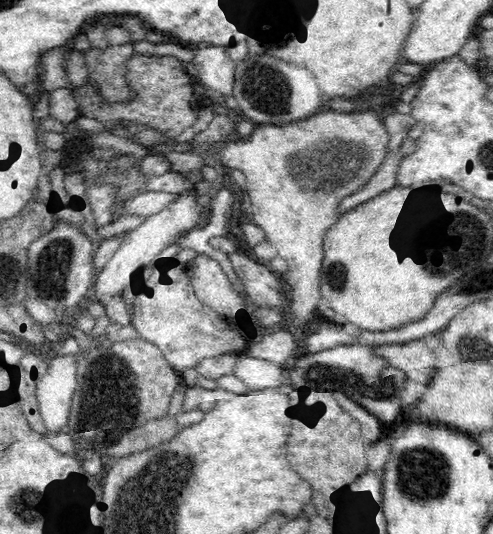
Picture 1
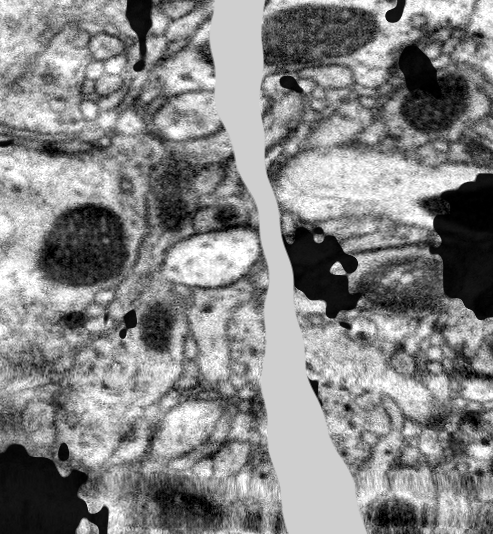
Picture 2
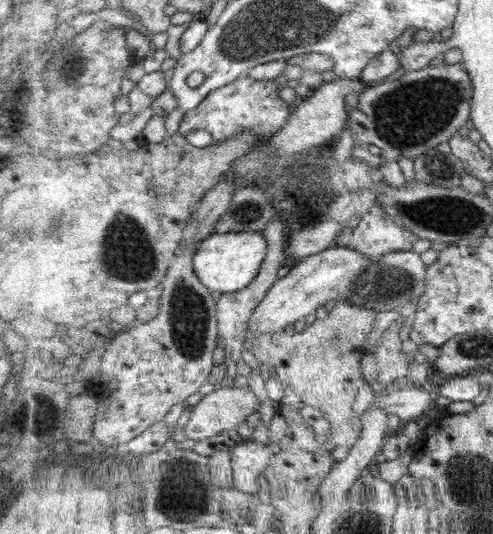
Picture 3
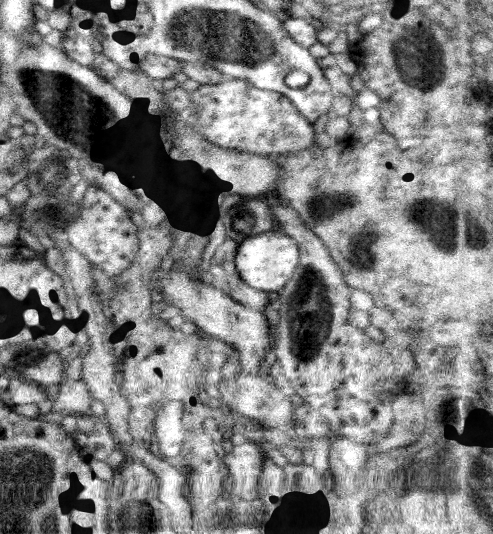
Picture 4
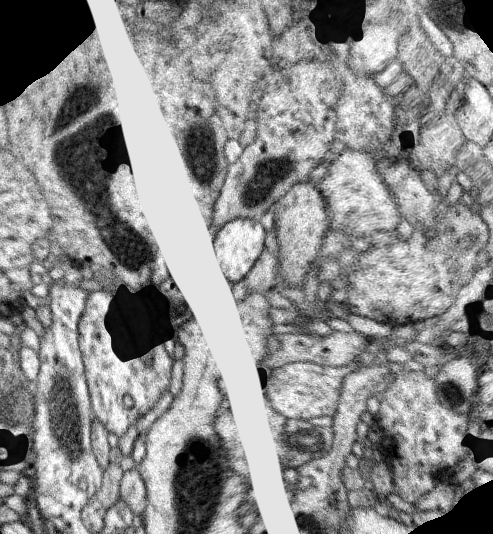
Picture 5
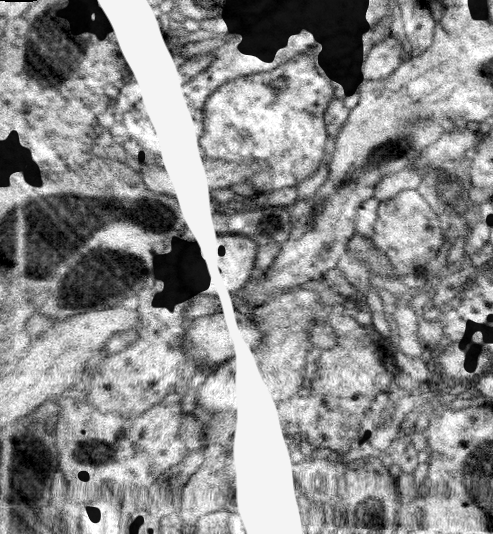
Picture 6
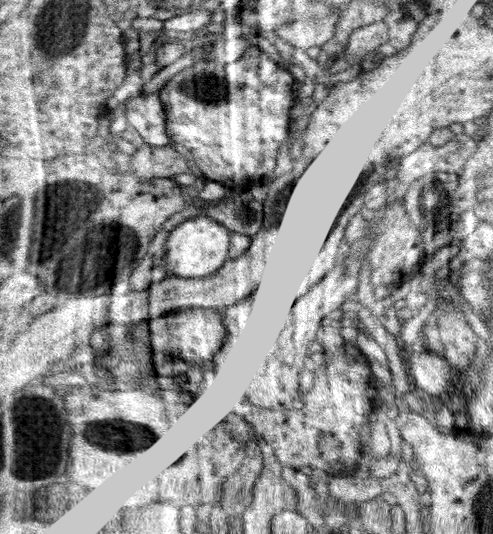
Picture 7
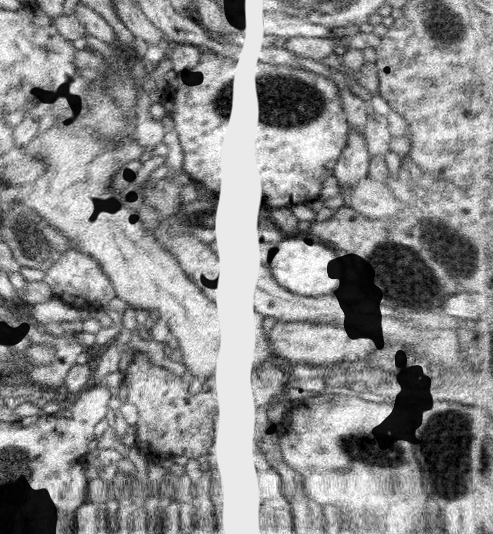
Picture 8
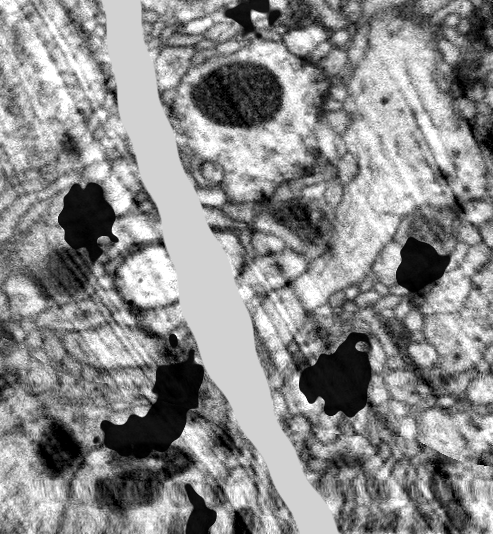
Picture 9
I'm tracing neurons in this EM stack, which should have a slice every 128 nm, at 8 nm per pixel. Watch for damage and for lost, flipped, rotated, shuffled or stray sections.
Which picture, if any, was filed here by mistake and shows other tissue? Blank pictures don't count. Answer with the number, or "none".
1

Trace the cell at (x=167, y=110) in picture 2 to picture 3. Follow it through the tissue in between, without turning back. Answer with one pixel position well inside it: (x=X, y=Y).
(x=242, y=105)

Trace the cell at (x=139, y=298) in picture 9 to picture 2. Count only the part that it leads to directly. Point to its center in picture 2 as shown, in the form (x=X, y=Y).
(x=215, y=259)

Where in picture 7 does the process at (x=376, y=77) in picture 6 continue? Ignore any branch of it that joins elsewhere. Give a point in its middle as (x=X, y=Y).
(x=369, y=39)

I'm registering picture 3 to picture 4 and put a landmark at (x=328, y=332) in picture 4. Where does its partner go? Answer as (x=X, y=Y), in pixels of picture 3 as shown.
(x=170, y=333)

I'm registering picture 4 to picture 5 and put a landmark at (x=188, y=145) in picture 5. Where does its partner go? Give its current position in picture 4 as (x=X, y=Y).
(x=398, y=266)

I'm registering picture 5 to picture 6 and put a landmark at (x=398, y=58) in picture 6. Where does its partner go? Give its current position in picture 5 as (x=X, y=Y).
(x=136, y=516)

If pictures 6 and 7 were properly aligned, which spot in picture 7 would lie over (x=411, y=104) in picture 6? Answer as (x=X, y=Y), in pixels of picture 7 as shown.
(x=401, y=115)

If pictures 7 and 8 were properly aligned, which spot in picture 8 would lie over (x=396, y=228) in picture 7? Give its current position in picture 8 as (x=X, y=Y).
(x=71, y=242)

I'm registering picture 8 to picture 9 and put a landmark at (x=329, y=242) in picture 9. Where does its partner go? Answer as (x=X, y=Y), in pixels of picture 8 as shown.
(x=159, y=249)

